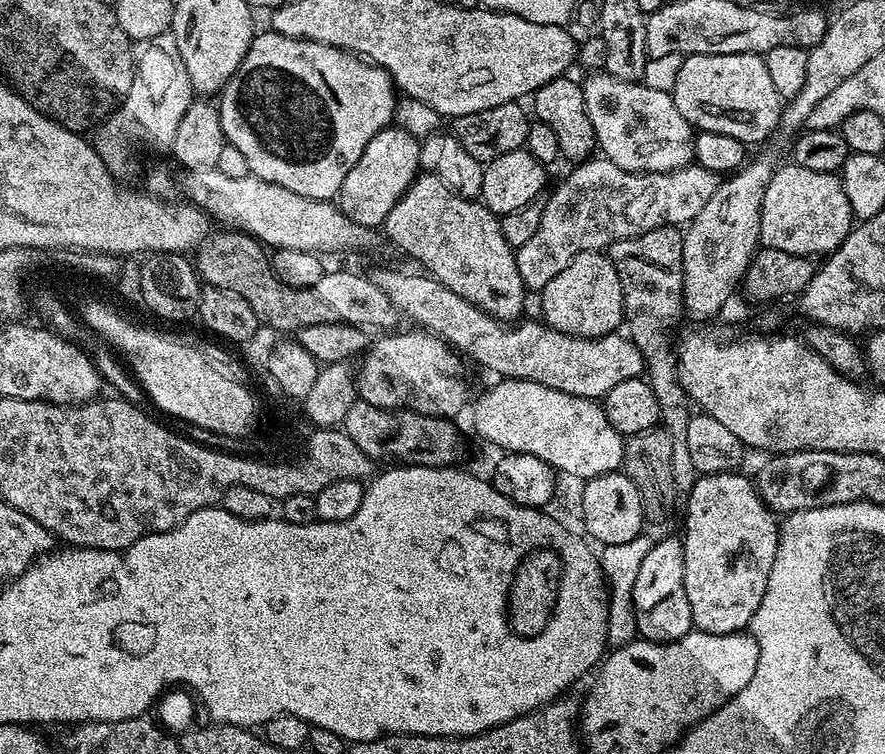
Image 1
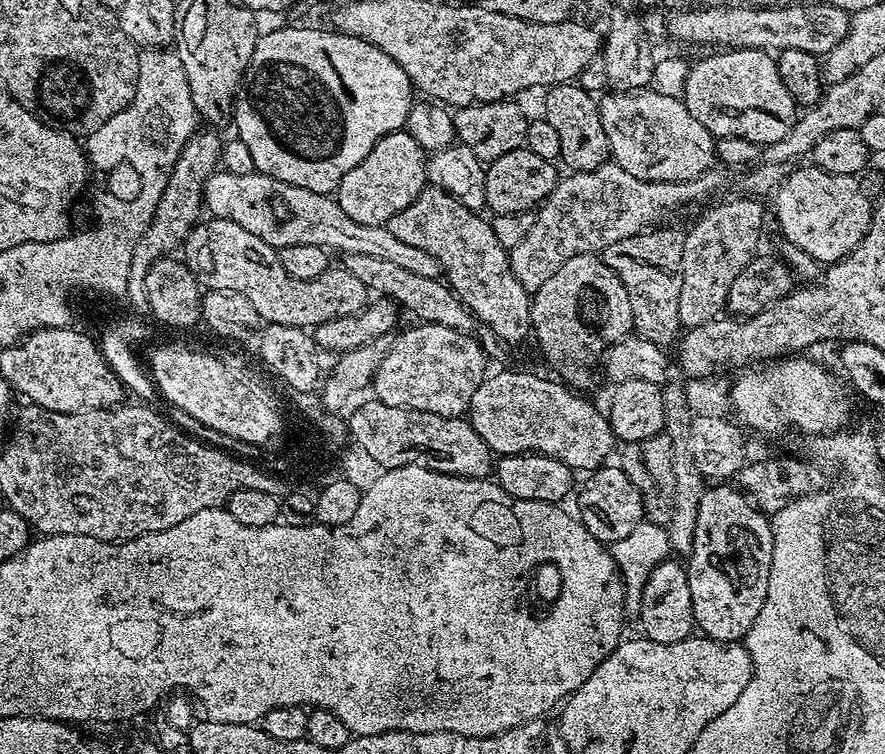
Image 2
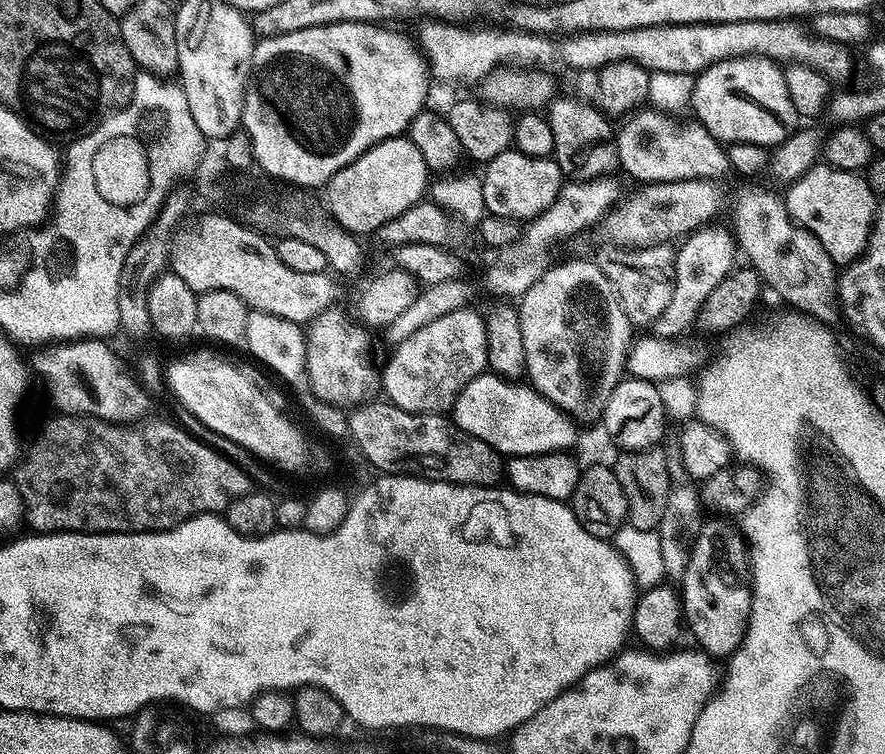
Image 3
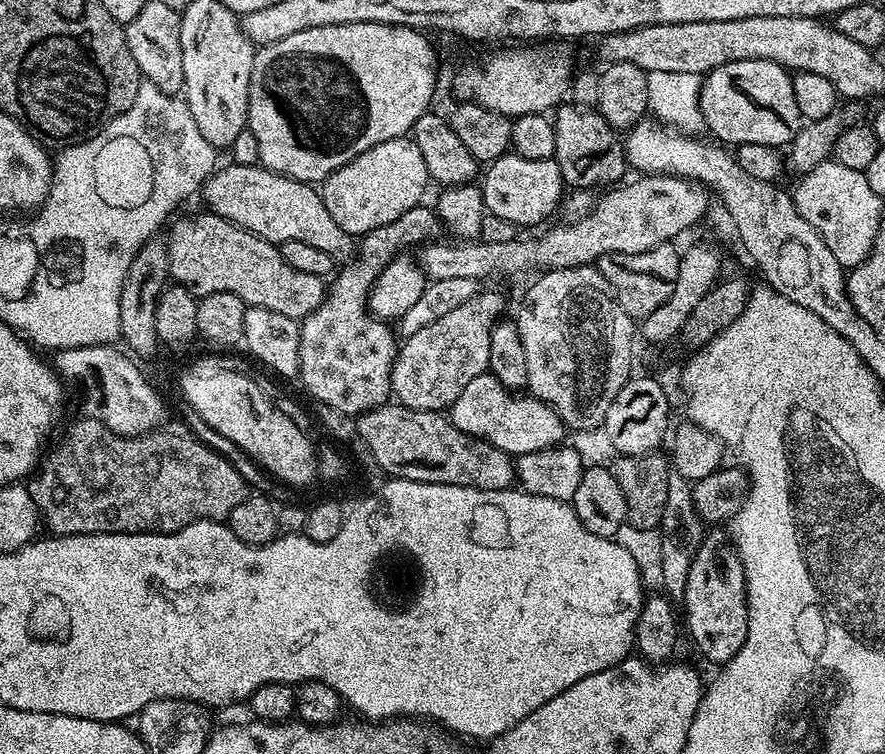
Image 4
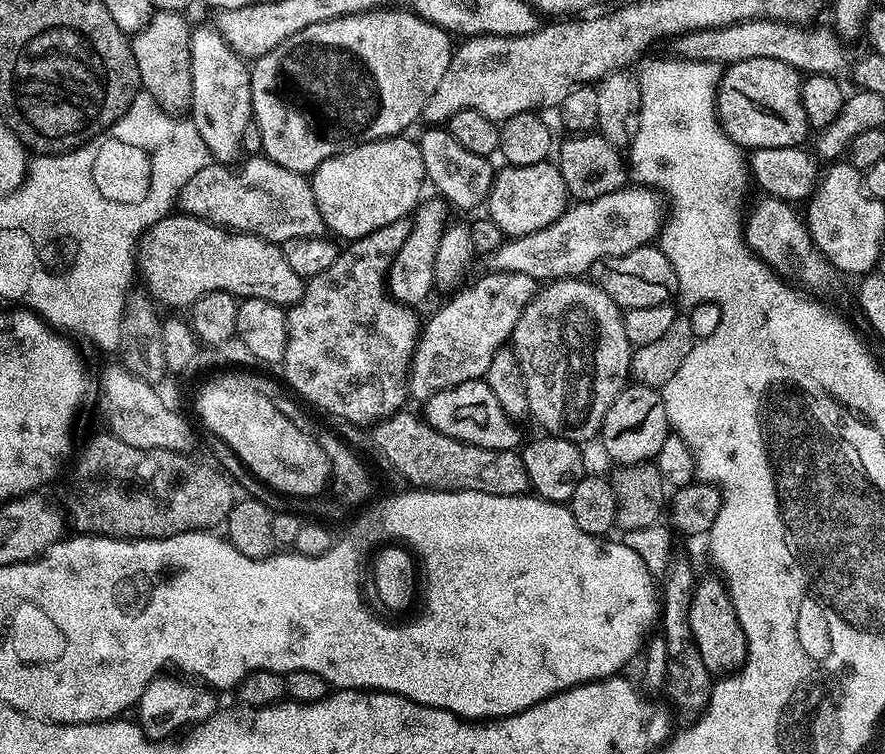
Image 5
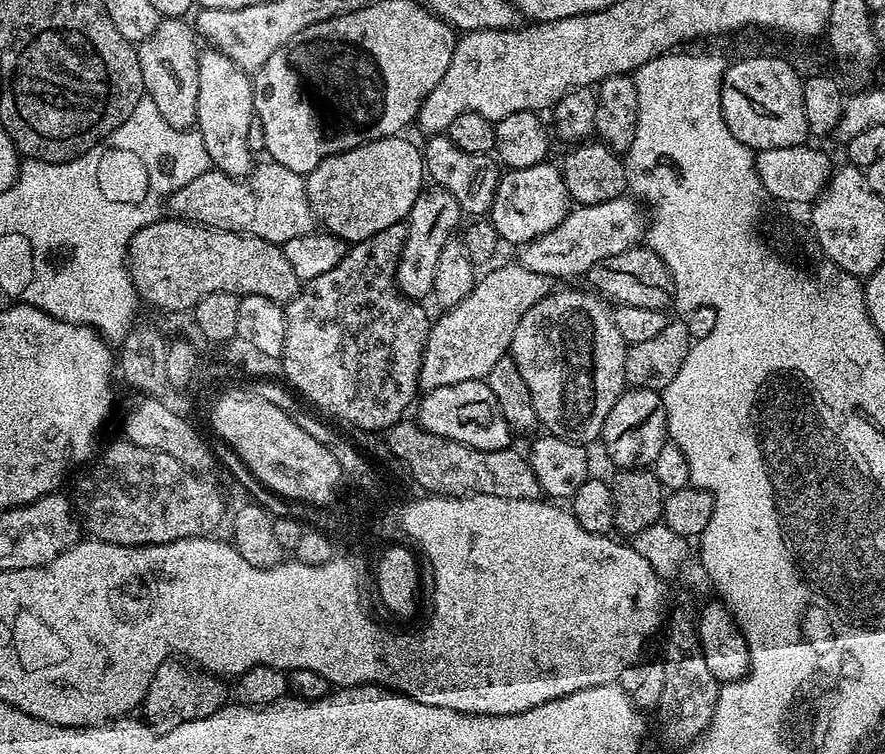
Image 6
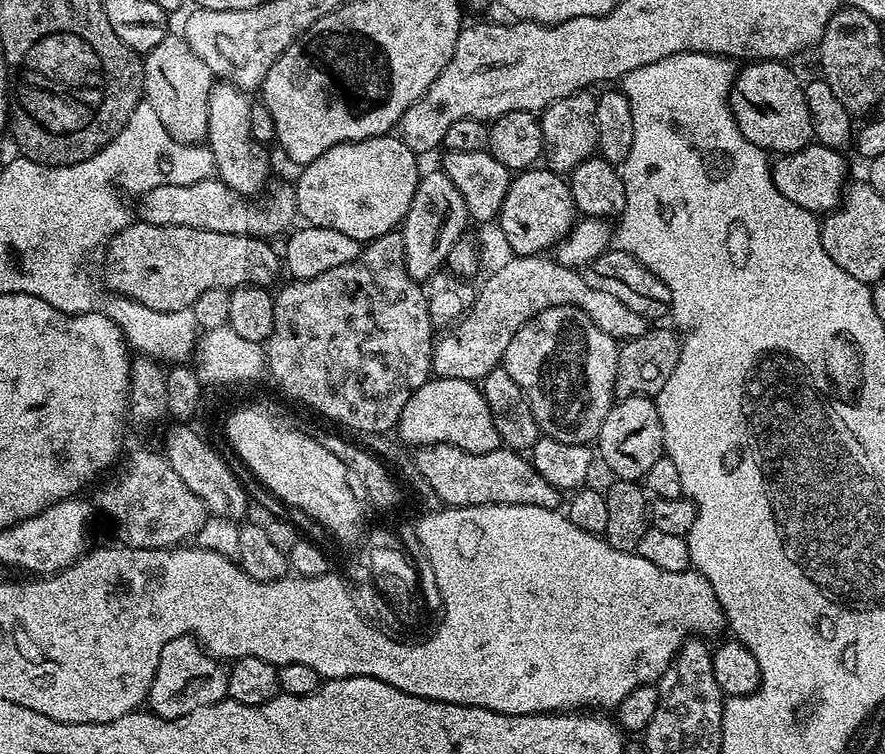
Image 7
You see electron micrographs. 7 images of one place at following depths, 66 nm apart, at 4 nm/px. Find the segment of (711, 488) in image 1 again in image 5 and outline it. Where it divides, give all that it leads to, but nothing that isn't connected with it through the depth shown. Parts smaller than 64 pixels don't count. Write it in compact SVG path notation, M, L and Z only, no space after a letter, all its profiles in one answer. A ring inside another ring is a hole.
M701 575L697 579L690 602L690 630L694 634L698 654L702 654L702 662L706 662L708 672L731 674L743 665L748 653L748 639L738 622L738 614L728 593L728 585L719 575Z

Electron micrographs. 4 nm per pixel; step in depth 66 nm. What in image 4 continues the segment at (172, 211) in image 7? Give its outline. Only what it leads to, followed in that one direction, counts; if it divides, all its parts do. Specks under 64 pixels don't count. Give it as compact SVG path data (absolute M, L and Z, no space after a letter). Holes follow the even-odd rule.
M233 162L217 167L212 175L204 181L202 193L208 203L207 211L213 216L222 216L225 220L236 224L239 228L245 228L255 236L269 240L272 244L280 245L282 242L307 242L310 246L318 246L325 254L330 254L333 262L347 262L352 259L358 244L350 233L342 230L334 218L330 218L330 210L326 210L326 202L319 191L316 192L307 180L295 180L284 176L281 172L271 172L261 163L252 165L240 165Z

